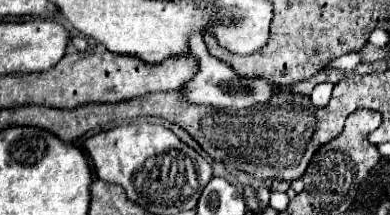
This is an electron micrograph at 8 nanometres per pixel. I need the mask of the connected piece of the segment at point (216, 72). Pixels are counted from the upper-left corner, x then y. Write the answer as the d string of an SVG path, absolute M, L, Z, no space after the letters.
M200 45L200 49L196 49L194 55L200 57L200 69L190 81L186 81L180 87L182 99L186 99L192 105L206 105L214 109L246 109L258 103L268 103L280 89L286 89L284 85L276 85L266 77L240 77L230 65L212 57L206 45Z

